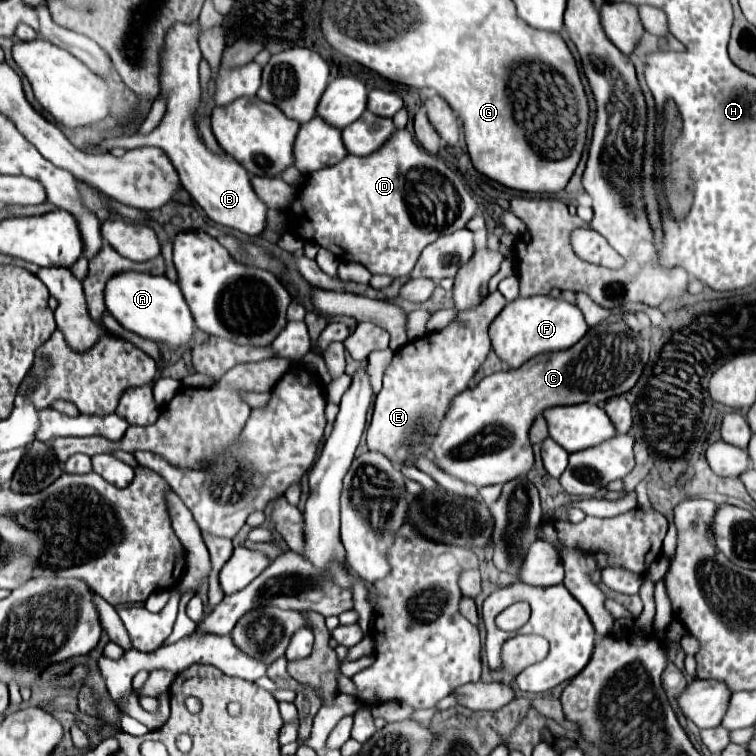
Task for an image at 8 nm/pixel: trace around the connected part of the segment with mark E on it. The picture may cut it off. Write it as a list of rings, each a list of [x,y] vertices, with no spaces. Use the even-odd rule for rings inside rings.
[[[496,290],[488,294],[486,300],[478,304],[478,308],[472,308],[470,312],[458,312],[456,320],[450,322],[446,328],[422,336],[418,340],[412,340],[394,354],[390,366],[386,368],[384,386],[376,396],[374,414],[366,430],[368,450],[384,454],[388,460],[392,460],[392,464],[412,464],[416,456],[430,452],[430,440],[434,440],[434,432],[438,432],[438,424],[442,424],[442,416],[446,416],[446,408],[450,408],[450,400],[454,400],[458,392],[464,392],[470,386],[470,380],[474,378],[476,370],[486,360],[490,352],[488,326],[502,312],[504,306],[506,306],[506,298]]]

